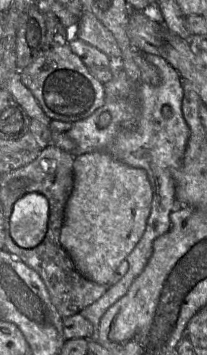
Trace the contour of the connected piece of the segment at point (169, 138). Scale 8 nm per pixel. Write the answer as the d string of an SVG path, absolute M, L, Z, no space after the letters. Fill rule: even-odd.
M144 54L144 56L150 64L157 68L161 77L161 81L157 86L153 86L145 82L138 83L137 98L139 104L139 119L137 126L134 129L125 129L121 126L122 122L125 119L133 118L134 108L132 106L132 103L127 99L124 99L131 94L131 87L133 84L129 80L127 73L119 66L115 66L113 64L111 68L113 74L112 79L104 85L105 99L103 106L98 108L89 117L72 123L72 127L69 131L66 132L66 134L76 143L75 155L96 151L105 152L126 165L143 169L147 174L153 191L151 212L147 221L145 232L134 249L126 258L126 261L129 264L127 273L117 283L109 285L106 292L98 300L79 312L79 314L86 318L95 328L98 327L100 319L107 311L107 309L127 293L134 279L143 271L153 253L154 241L158 237L169 231L171 226L170 214L174 209L177 208L177 206L179 206L179 204L177 203L177 198L175 196L175 171L180 167L182 163L182 157L184 155L186 145L190 136L190 129L183 117L182 112L184 92L181 86L181 77L179 73L161 56L152 54ZM163 106L170 107L170 116L167 118L162 114ZM104 112L109 112L111 114L111 121L106 128L100 129L98 127L98 120Z

